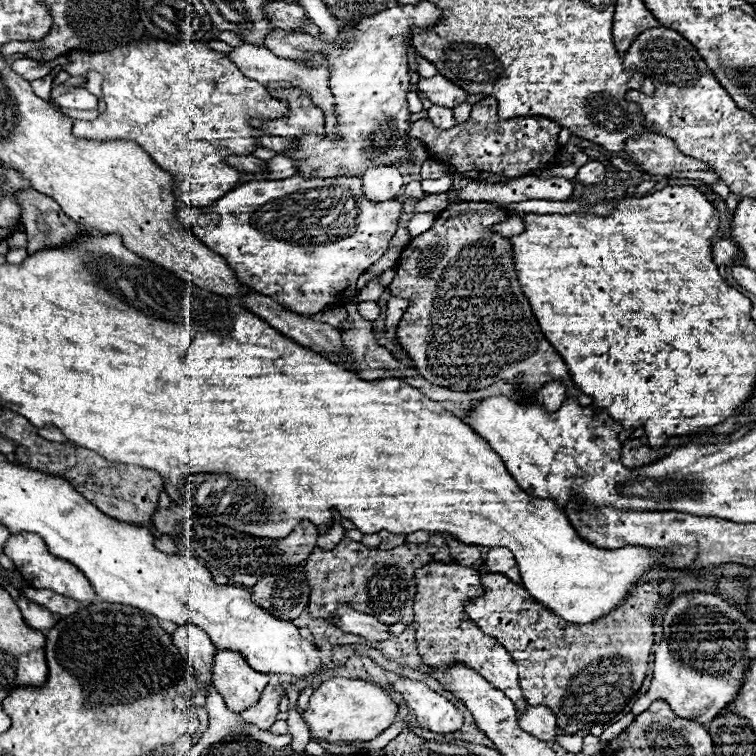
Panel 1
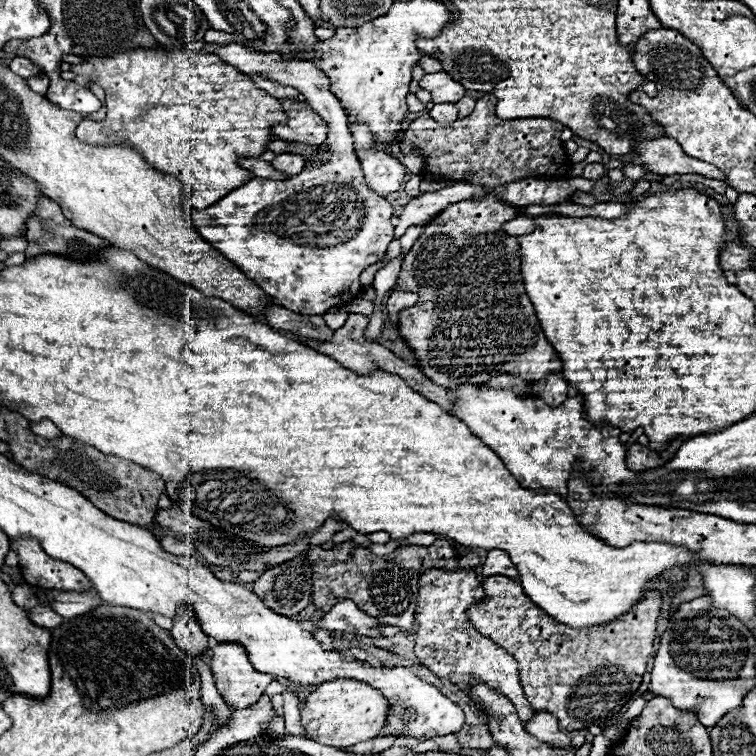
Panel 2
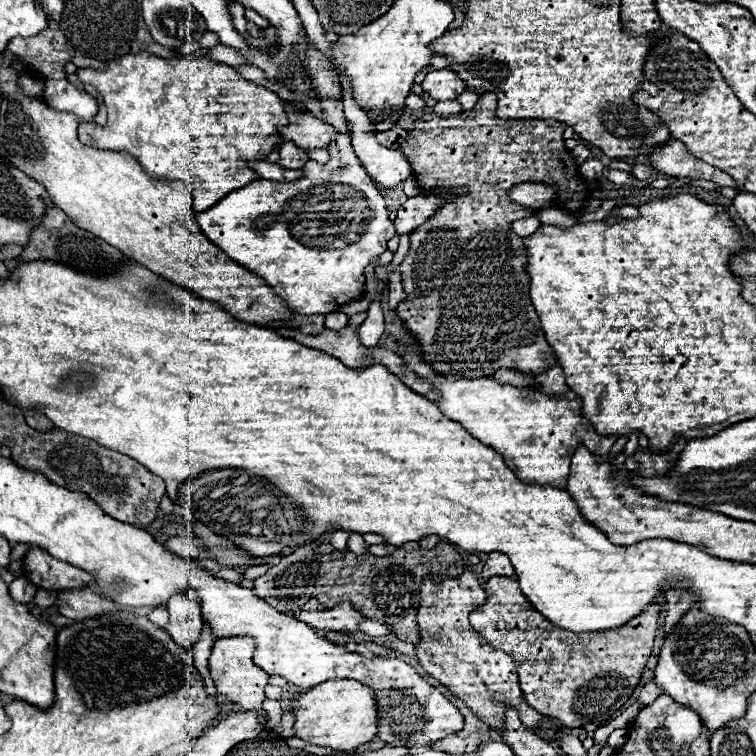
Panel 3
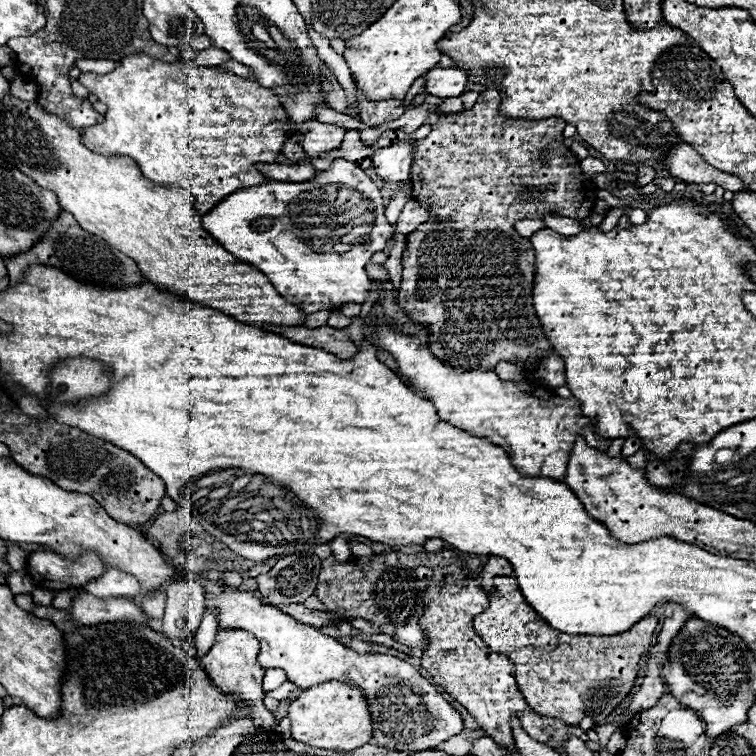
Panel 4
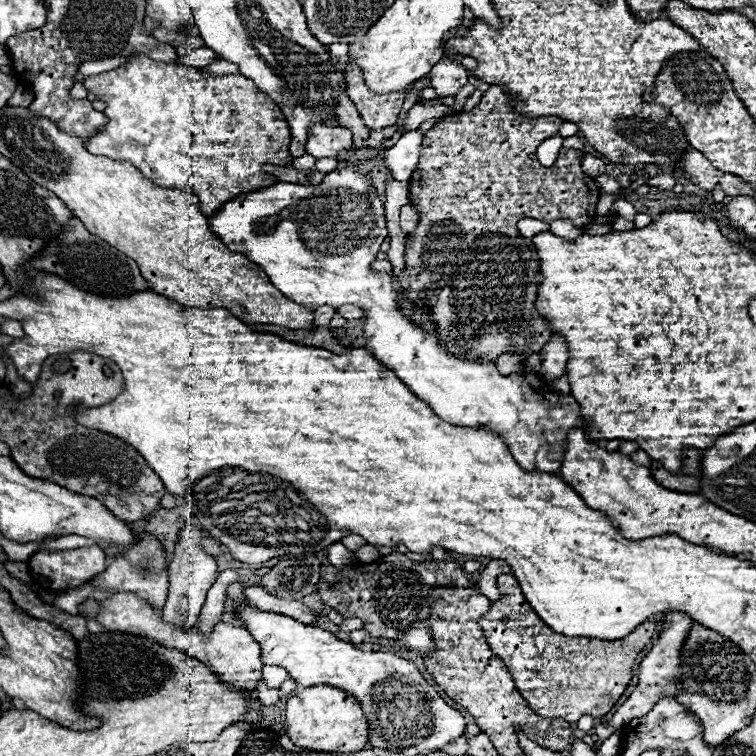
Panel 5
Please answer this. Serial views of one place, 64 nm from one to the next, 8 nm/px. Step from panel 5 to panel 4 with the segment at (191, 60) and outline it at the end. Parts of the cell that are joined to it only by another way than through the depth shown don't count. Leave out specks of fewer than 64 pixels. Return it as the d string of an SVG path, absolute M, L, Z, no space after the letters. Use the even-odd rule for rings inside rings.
M208 48L208 50L200 50L198 56L196 56L196 64L200 66L218 66L222 62L230 62L230 54L228 52L222 52L222 48Z

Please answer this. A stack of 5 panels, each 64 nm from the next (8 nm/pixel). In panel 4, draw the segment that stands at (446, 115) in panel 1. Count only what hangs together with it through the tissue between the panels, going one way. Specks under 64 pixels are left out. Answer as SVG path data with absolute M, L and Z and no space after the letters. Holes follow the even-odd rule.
M448 98L442 104L438 104L438 108L436 108L436 112L440 112L440 114L458 114L462 110L464 110L464 104L460 98Z

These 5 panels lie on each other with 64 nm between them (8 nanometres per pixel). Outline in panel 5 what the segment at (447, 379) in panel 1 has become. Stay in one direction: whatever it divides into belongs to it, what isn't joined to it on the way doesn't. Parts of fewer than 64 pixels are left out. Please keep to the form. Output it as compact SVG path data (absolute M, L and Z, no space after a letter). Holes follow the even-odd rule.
M488 88L484 92L482 100L470 112L458 112L458 114L452 114L452 116L438 118L436 124L432 126L432 130L428 130L428 134L422 140L420 160L418 160L416 170L412 172L412 178L410 178L410 202L420 212L420 224L406 238L406 252L404 252L406 268L398 276L398 280L400 280L400 296L406 298L408 302L414 302L414 304L422 306L422 308L428 308L430 320L438 326L436 328L436 334L440 338L440 346L446 352L454 354L454 356L462 356L466 360L496 360L504 352L516 352L520 356L530 356L530 354L540 352L546 346L546 342L550 340L550 336L552 336L546 320L536 312L536 306L534 306L536 292L538 292L538 282L540 282L540 266L538 266L536 248L534 248L532 240L520 236L520 232L516 230L516 222L520 218L536 218L536 220L542 220L542 222L558 220L558 218L568 218L576 226L588 226L594 220L594 216L596 216L596 202L598 202L598 196L600 196L600 188L594 182L594 178L588 178L582 172L582 168L580 168L580 162L584 158L582 152L562 148L558 152L558 158L556 158L554 166L550 166L550 168L544 168L538 162L536 148L546 138L556 136L562 124L564 124L564 120L562 118L556 118L556 116L526 118L526 116L520 116L520 114L514 114L510 110L510 106L508 106L508 100L506 100L504 90L502 88Z

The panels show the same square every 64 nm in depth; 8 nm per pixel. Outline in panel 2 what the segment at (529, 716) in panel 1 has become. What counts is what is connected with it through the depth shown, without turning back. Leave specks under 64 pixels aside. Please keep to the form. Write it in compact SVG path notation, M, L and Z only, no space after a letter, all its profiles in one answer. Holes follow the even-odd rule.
M534 710L534 716L524 722L524 728L526 728L526 732L530 732L532 736L536 736L542 742L556 744L560 748L570 750L570 736L560 730L556 716L546 710Z

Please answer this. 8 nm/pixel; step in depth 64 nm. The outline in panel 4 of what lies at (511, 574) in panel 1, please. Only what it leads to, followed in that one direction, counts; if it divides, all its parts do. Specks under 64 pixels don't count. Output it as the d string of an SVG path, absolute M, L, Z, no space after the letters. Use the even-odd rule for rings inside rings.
M490 556L490 560L486 562L484 570L480 572L480 584L482 584L482 588L488 592L490 580L492 580L494 576L508 576L508 574L512 574L510 562L508 562L506 558L502 558L502 556Z

